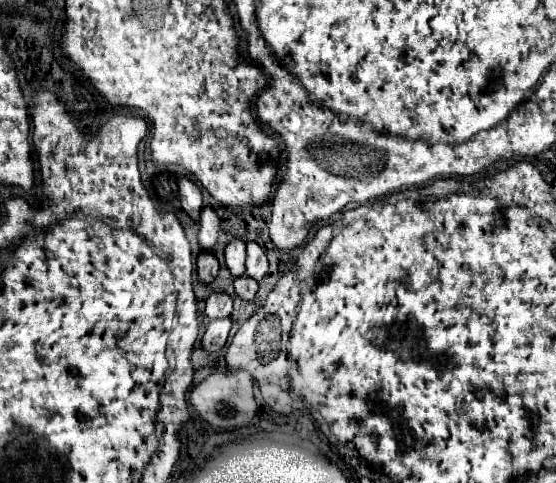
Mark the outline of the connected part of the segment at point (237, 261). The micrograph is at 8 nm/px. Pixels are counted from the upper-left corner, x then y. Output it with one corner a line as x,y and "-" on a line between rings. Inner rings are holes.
233,239
225,247
225,259
227,259
227,267
233,277
239,277
245,273
245,243
243,243
243,239

